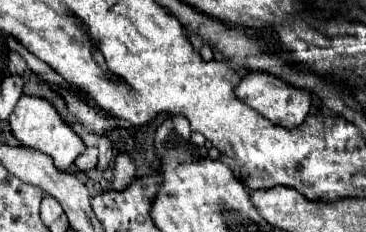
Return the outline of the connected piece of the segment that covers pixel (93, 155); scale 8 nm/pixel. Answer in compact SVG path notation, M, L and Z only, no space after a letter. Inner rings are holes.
M88 147L88 149L76 159L74 165L76 165L80 171L90 171L90 169L96 167L96 163L98 163L98 149L96 149L96 147Z

